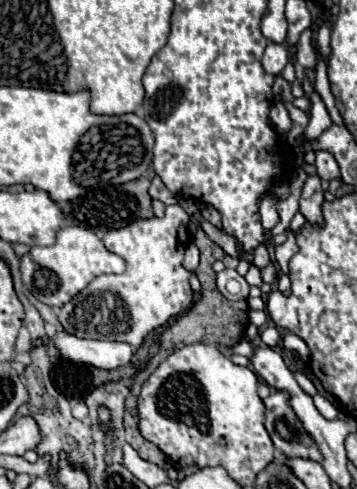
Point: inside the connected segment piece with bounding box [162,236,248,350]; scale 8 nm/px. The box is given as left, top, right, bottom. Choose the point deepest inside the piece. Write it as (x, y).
(214, 319)

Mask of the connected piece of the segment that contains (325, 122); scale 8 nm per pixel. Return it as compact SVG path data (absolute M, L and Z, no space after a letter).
M314 92L314 94L312 94L312 98L310 98L310 102L312 102L312 110L310 110L310 124L308 124L306 132L304 132L304 136L306 136L308 140L318 138L326 128L330 128L330 126L332 126L330 114L328 114L328 110L326 110L326 106L324 106L324 102L322 102L320 94L316 94L316 92Z

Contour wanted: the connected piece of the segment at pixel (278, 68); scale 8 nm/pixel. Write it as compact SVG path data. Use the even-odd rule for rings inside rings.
M268 42L264 56L262 56L262 66L268 74L280 74L284 70L284 66L288 64L288 50L284 44L272 44Z

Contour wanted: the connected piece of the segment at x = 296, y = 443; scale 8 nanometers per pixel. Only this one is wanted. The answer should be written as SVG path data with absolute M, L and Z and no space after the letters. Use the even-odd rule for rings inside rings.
M272 390L272 394L264 400L266 404L266 430L280 454L286 458L306 458L314 462L322 462L320 450L308 432L304 430L300 418L292 412L288 404L290 396L282 390Z

